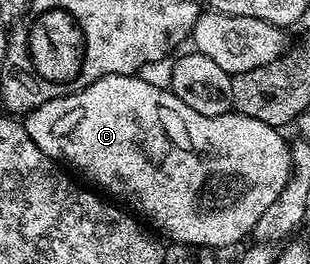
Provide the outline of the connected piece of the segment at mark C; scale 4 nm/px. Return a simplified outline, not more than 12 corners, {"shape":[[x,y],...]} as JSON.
{"shape":[[108,74],[24,115],[37,147],[183,245],[248,239],[278,127]]}

